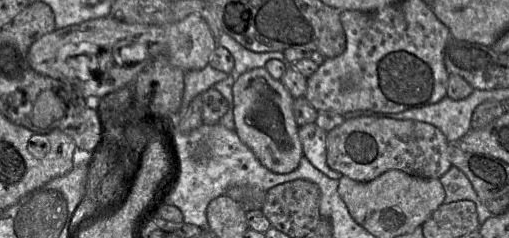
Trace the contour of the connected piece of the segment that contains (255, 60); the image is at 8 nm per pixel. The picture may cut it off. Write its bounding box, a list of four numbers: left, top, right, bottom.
[218,32,286,78]

